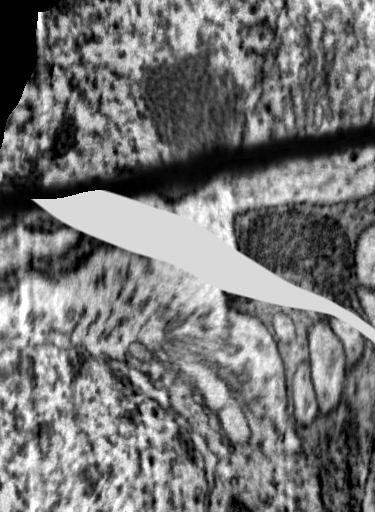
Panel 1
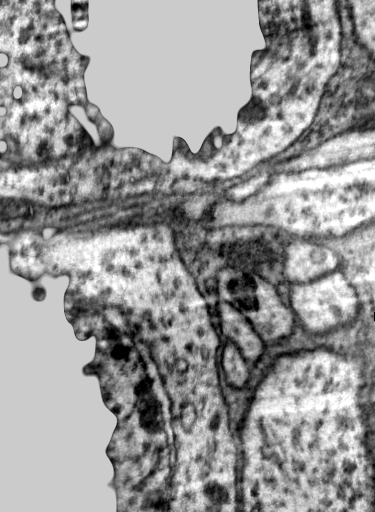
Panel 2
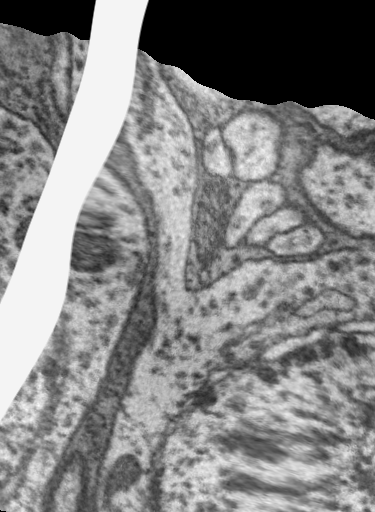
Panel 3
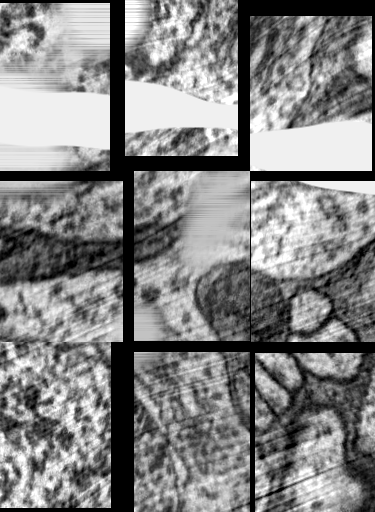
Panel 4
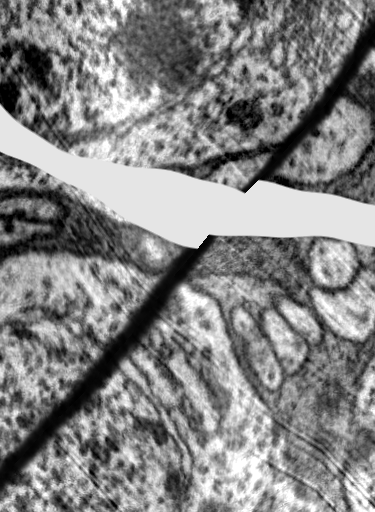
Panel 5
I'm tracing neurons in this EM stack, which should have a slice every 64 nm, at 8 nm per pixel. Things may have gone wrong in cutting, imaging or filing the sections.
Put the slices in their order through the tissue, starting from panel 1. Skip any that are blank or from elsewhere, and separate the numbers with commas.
1, 5, 4, 3, 2

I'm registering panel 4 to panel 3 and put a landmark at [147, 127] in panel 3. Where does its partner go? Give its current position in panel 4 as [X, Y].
[335, 213]

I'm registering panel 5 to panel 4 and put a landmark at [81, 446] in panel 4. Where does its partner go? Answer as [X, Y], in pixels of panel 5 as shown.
[91, 416]

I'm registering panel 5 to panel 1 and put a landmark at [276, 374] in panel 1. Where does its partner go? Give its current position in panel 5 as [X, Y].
[237, 353]

